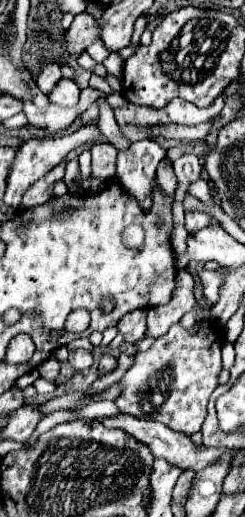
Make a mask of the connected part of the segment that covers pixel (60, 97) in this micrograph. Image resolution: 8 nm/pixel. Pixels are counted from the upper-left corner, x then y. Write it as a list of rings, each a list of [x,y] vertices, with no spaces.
[[[63,78],[49,94],[49,100],[57,106],[75,106],[79,102],[79,94],[81,94],[81,88],[73,80]]]

